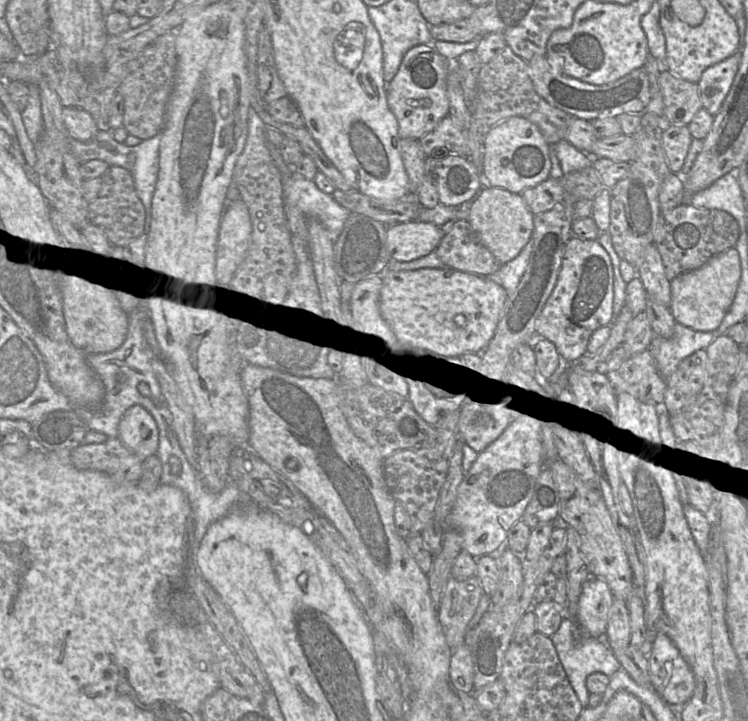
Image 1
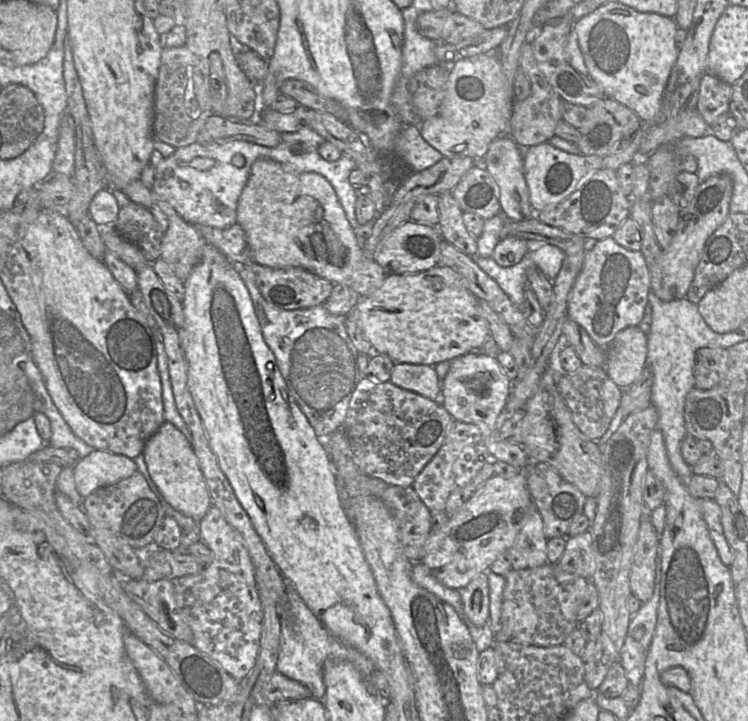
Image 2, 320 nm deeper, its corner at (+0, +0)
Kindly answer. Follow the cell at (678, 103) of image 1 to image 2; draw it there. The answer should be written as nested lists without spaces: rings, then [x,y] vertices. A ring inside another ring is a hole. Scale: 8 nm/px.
[[[710,72],[700,78],[698,101],[695,109],[711,125],[717,117],[729,113],[732,84],[726,83]]]

